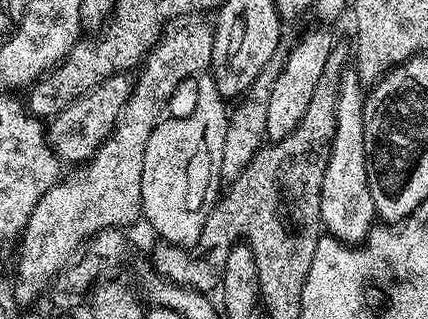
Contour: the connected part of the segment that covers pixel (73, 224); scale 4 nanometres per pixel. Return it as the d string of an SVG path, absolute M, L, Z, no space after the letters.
M195 18L180 23L159 39L143 57L138 69L139 77L136 75L133 80L131 97L125 102L119 121L108 134L106 142L90 160L80 163L68 176L66 173L58 184L53 185L37 202L33 214L29 214L29 222L23 228L17 244L17 303L33 303L46 290L47 283L63 272L72 257L80 251L81 245L91 239L95 232L103 228L122 229L125 224L140 219L143 211L141 166L145 166L145 146L149 146L149 134L153 134L159 125L164 115L163 107L170 102L171 95L190 76L198 78L211 67L215 29L203 20L206 19Z

